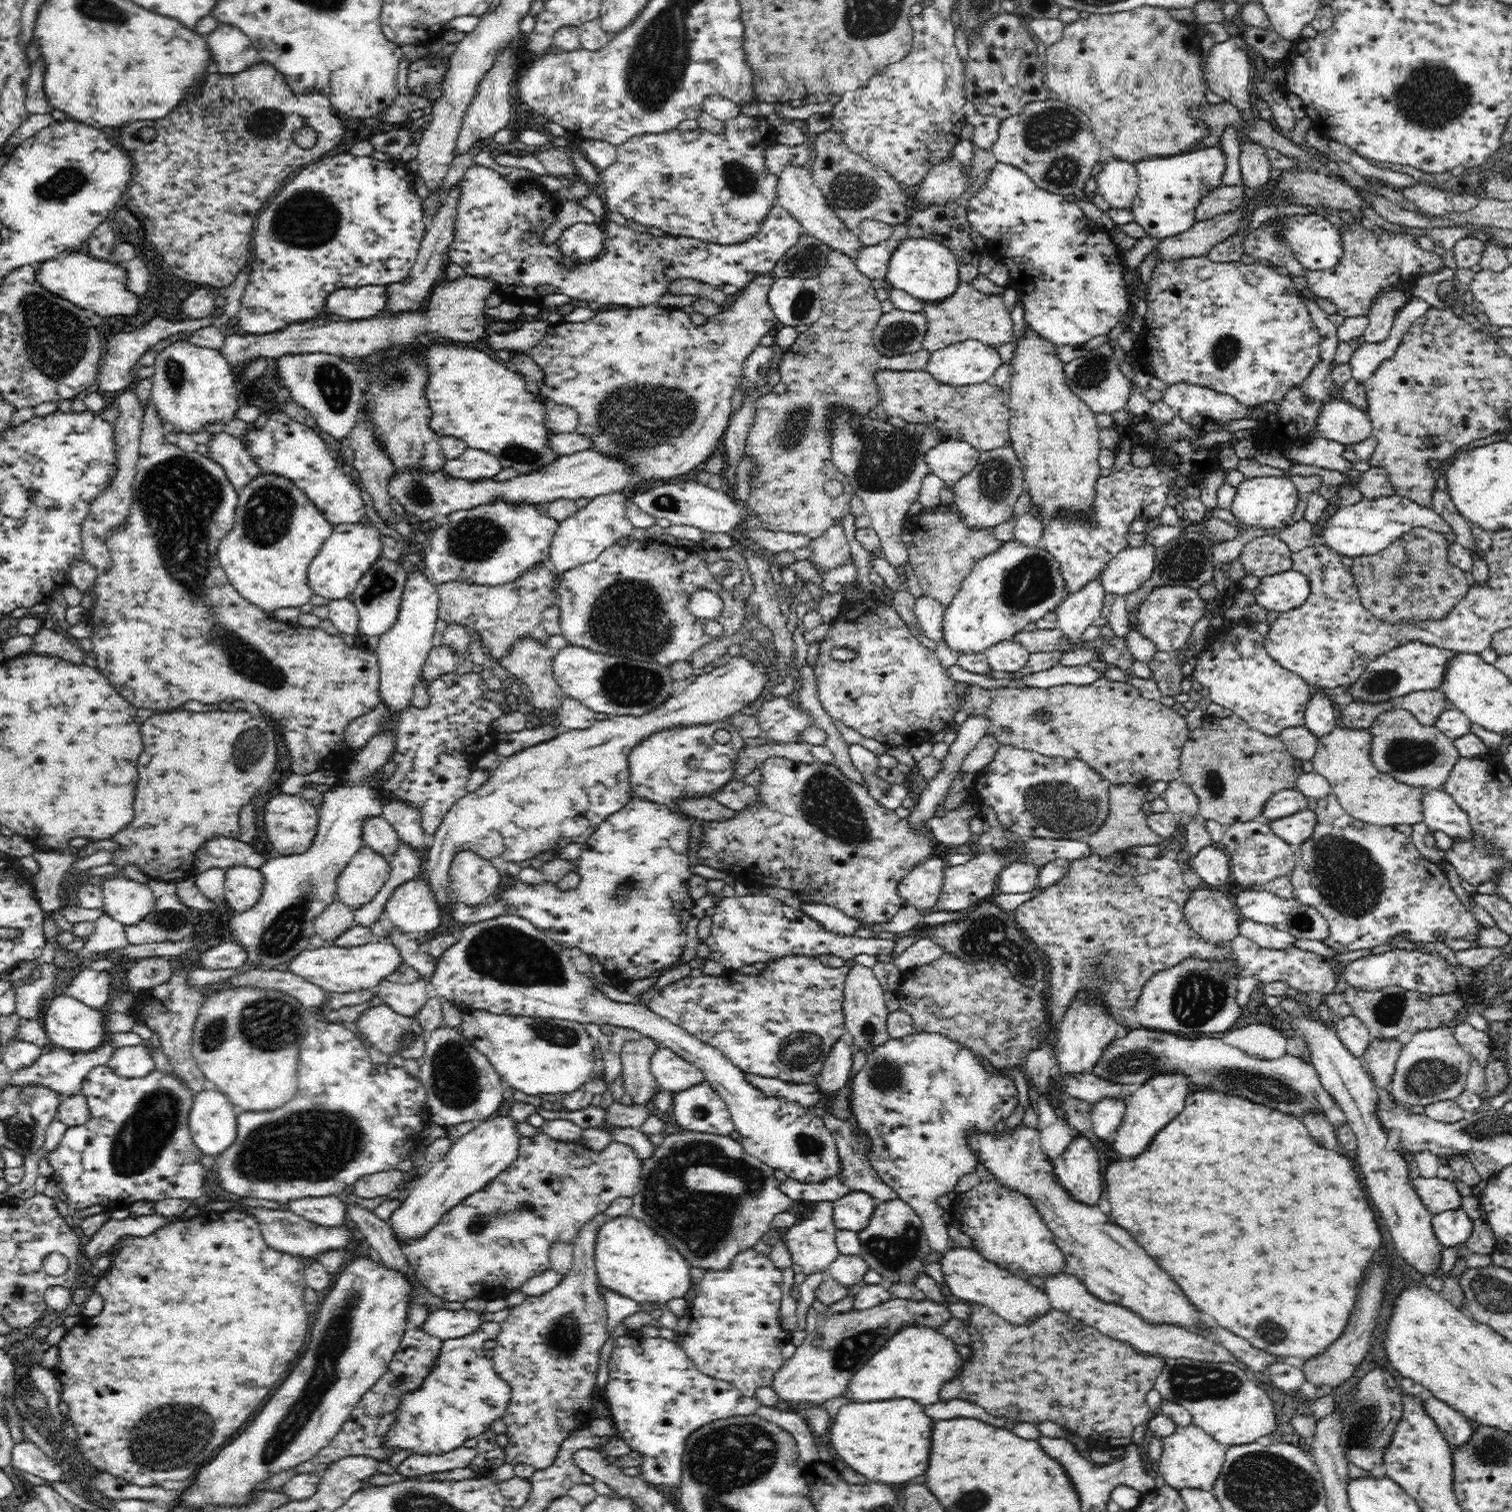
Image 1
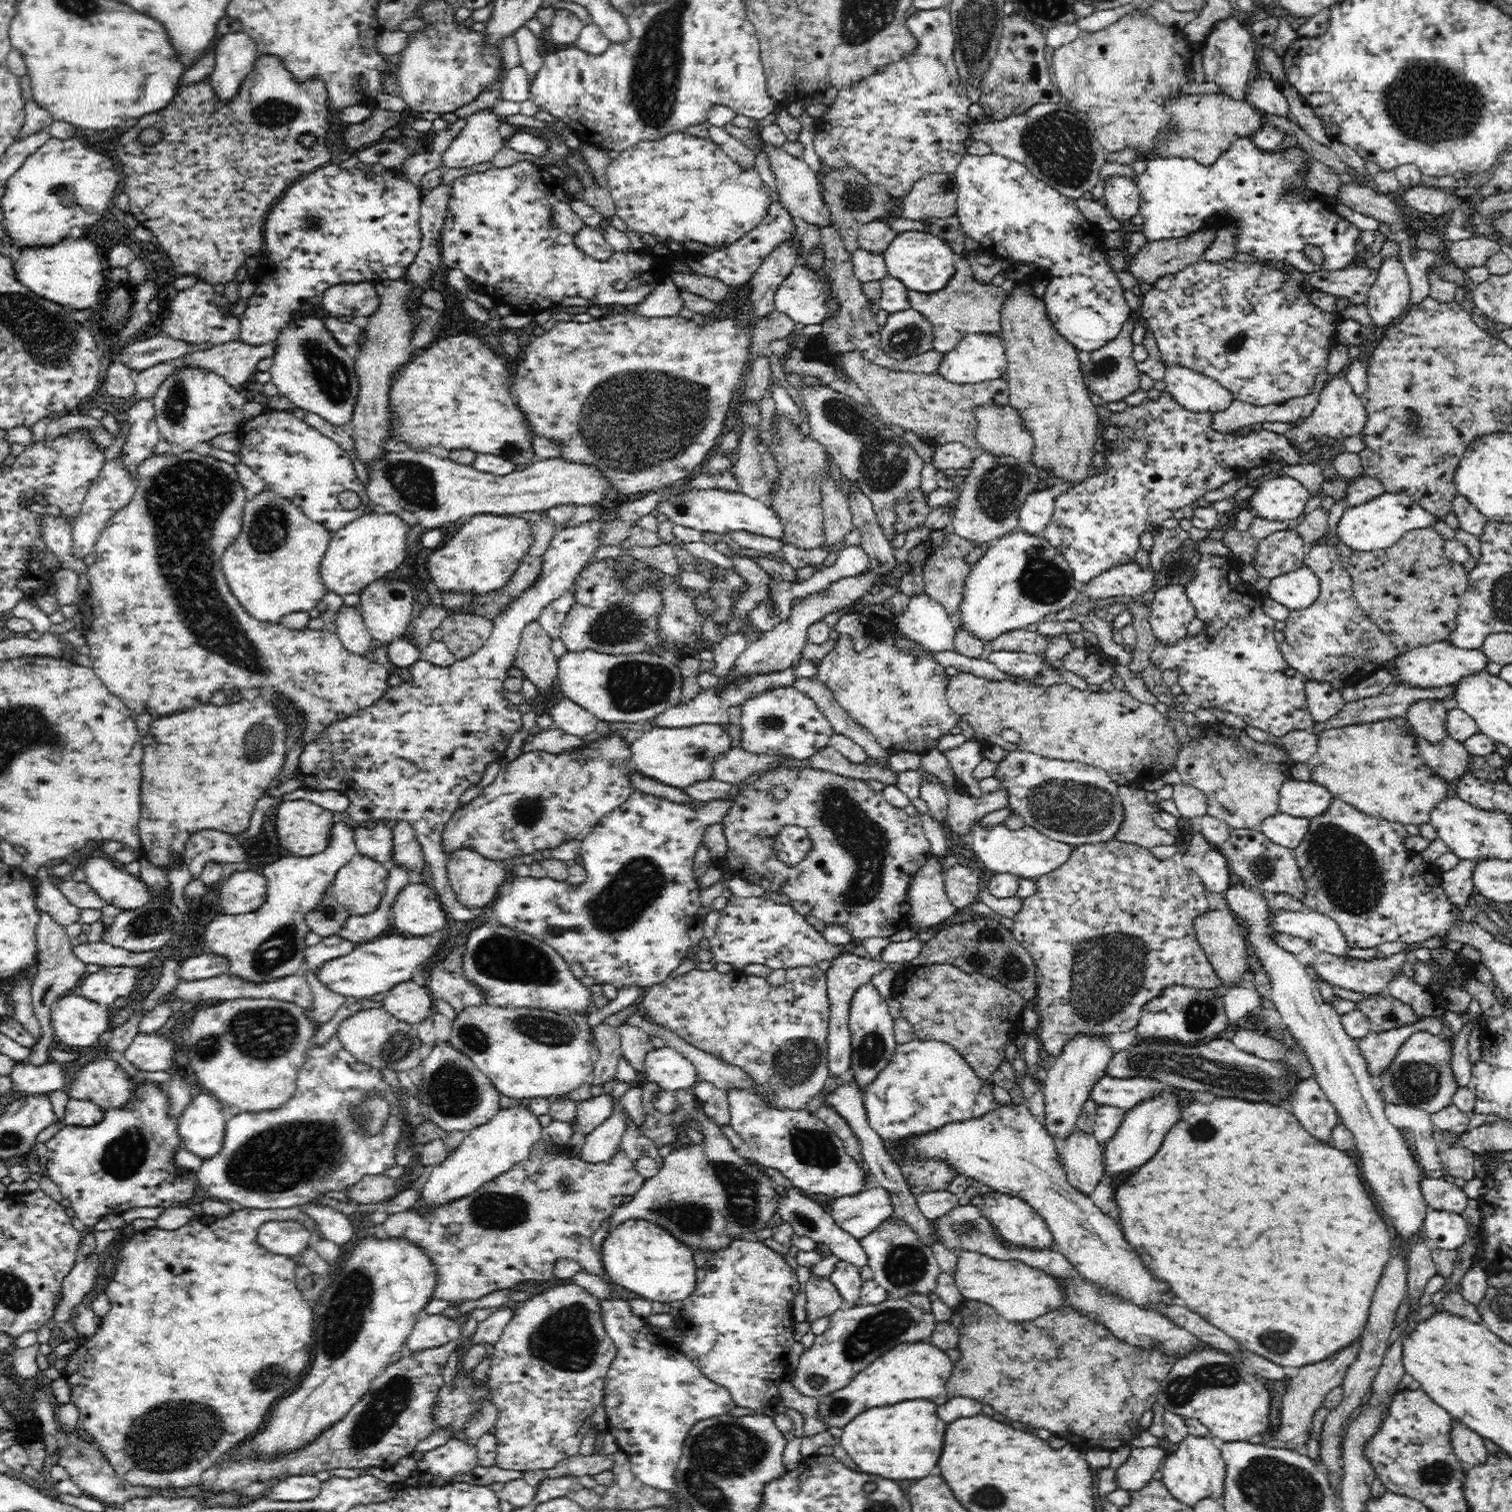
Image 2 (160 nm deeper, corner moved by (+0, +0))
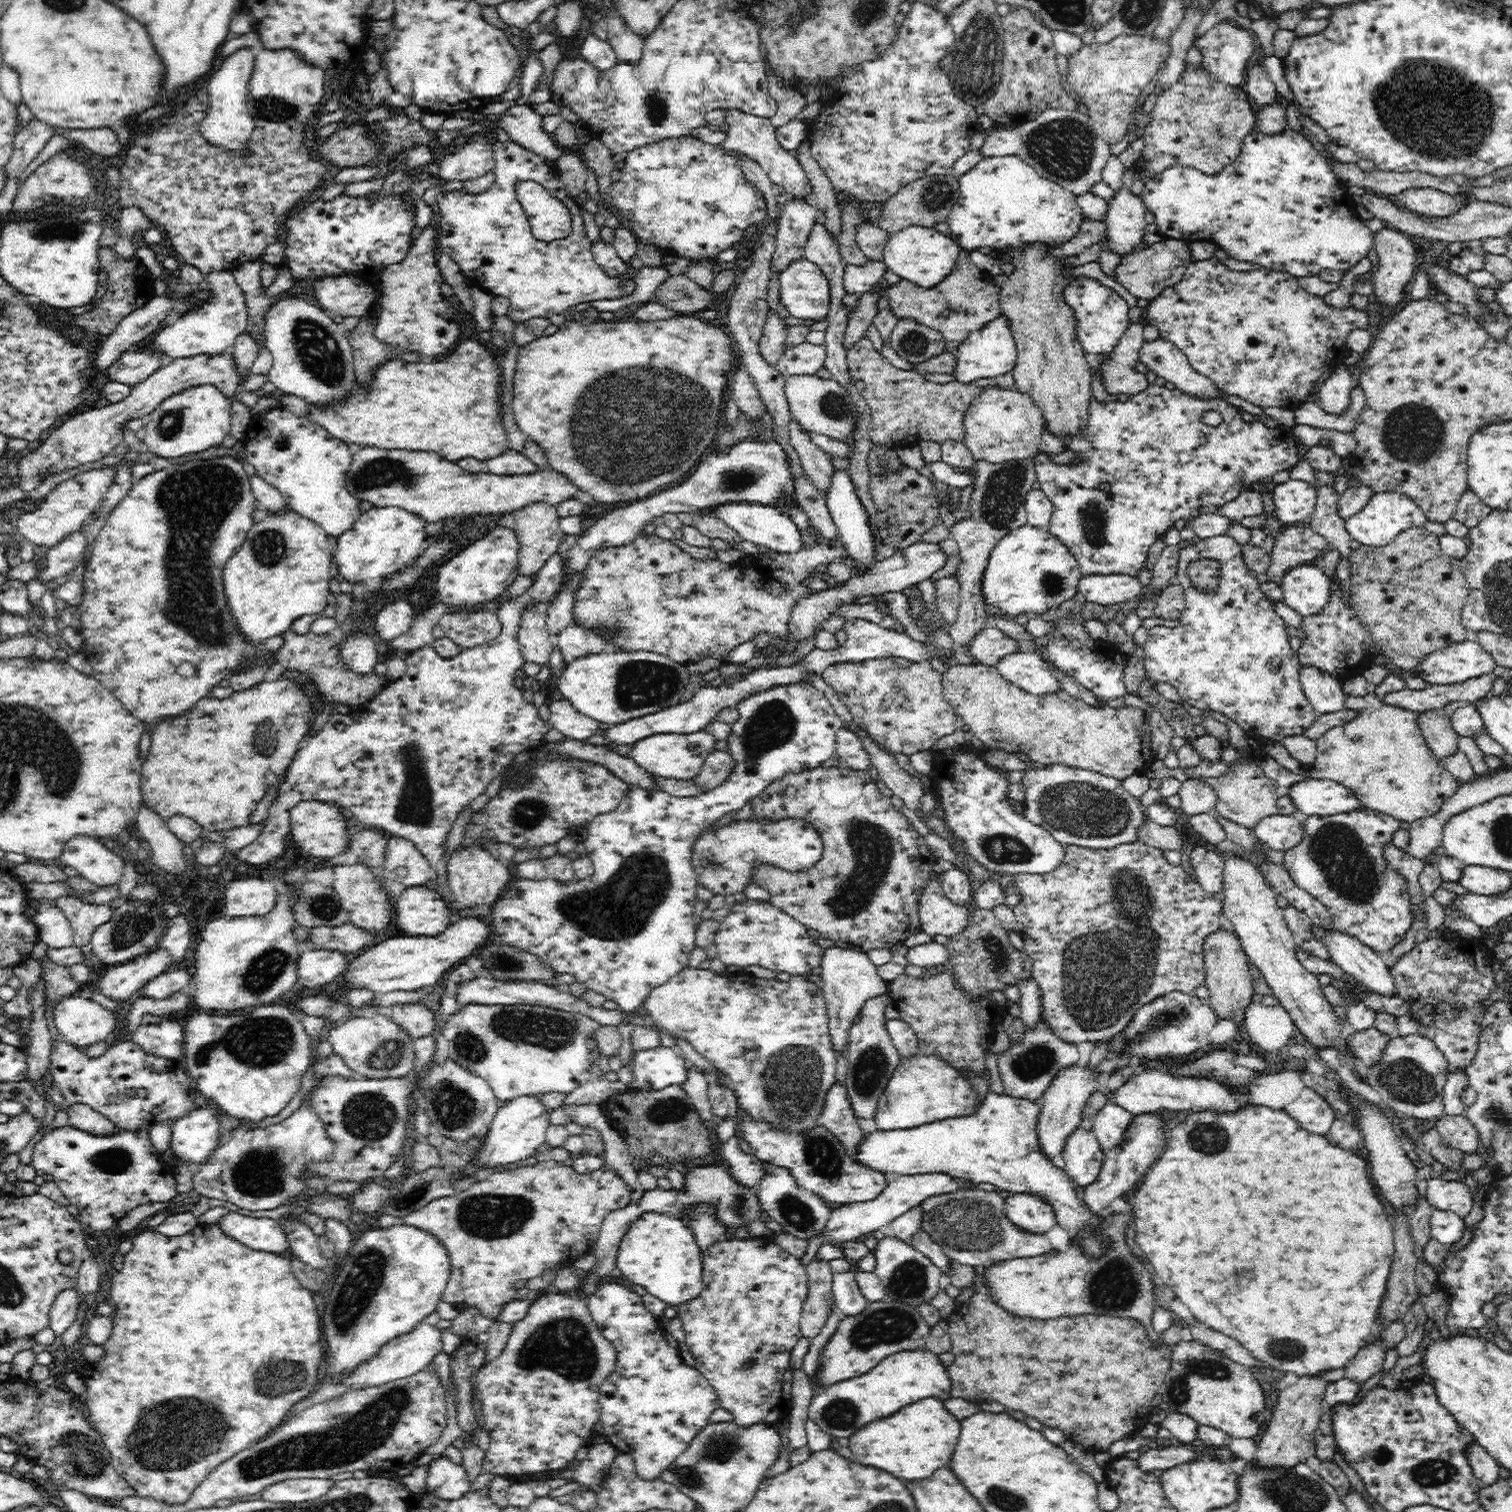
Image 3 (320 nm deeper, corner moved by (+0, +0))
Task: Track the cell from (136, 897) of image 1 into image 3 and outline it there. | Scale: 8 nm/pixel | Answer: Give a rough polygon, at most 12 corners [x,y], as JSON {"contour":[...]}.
{"contour":[[74,835],[59,856],[94,883],[122,880],[125,861],[98,837]]}

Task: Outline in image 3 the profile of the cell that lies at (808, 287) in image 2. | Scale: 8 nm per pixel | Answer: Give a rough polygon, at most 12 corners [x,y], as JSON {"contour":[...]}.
{"contour":[[802,258],[779,274],[782,311],[824,321],[830,285]]}

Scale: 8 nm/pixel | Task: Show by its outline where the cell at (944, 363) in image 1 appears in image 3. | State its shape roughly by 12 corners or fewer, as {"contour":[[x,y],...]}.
{"contour":[[1004,316],[966,336],[954,374],[968,384],[1012,372],[1016,343]]}

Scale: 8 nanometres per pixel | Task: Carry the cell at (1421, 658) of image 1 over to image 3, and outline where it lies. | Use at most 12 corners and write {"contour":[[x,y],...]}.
{"contour":[[1475,638],[1430,653],[1415,674],[1429,685],[1490,674],[1494,658]]}

